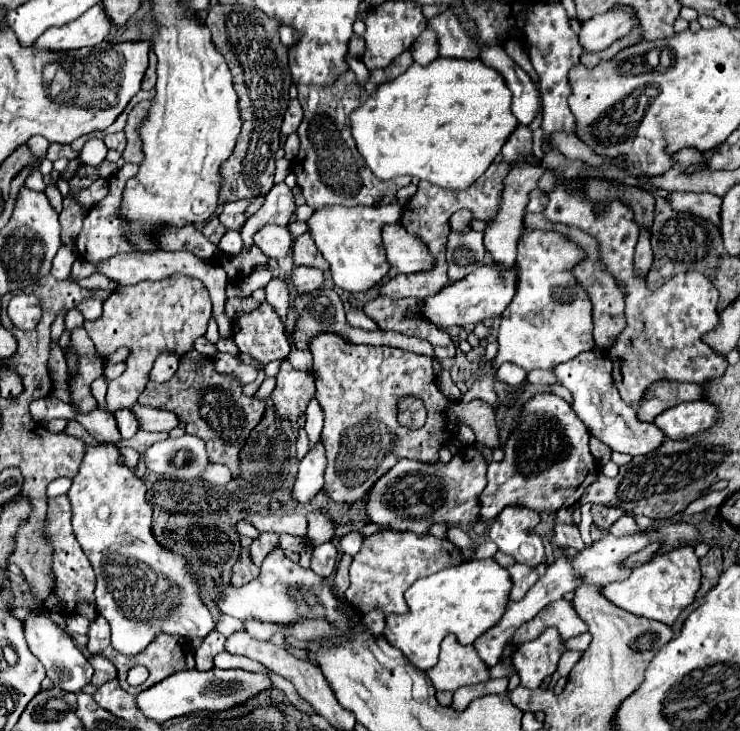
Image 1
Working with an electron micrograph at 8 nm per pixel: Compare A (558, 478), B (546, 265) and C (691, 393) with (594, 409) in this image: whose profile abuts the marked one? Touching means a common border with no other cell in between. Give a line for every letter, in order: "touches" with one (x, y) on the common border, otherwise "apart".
A: touches (581, 420)
B: touches (574, 357)
C: touches (641, 420)

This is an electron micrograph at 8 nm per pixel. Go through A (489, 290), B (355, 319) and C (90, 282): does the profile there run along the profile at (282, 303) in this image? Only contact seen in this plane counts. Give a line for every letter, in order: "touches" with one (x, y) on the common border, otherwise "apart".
A: apart
B: apart
C: apart

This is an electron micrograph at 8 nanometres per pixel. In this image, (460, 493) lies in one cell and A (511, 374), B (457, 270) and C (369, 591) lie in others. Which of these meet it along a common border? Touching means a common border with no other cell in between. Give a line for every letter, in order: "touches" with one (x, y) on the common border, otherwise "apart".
A: apart
B: apart
C: touches (406, 531)

